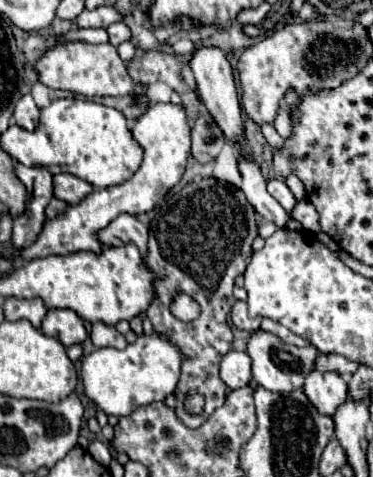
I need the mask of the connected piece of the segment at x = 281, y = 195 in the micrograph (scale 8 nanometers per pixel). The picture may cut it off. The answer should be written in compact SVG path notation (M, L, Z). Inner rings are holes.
M271 179L271 181L267 183L267 191L279 201L279 205L281 205L287 213L291 213L291 209L295 207L295 197L293 197L293 193L289 191L289 187L285 185L285 181L281 181L281 179Z

